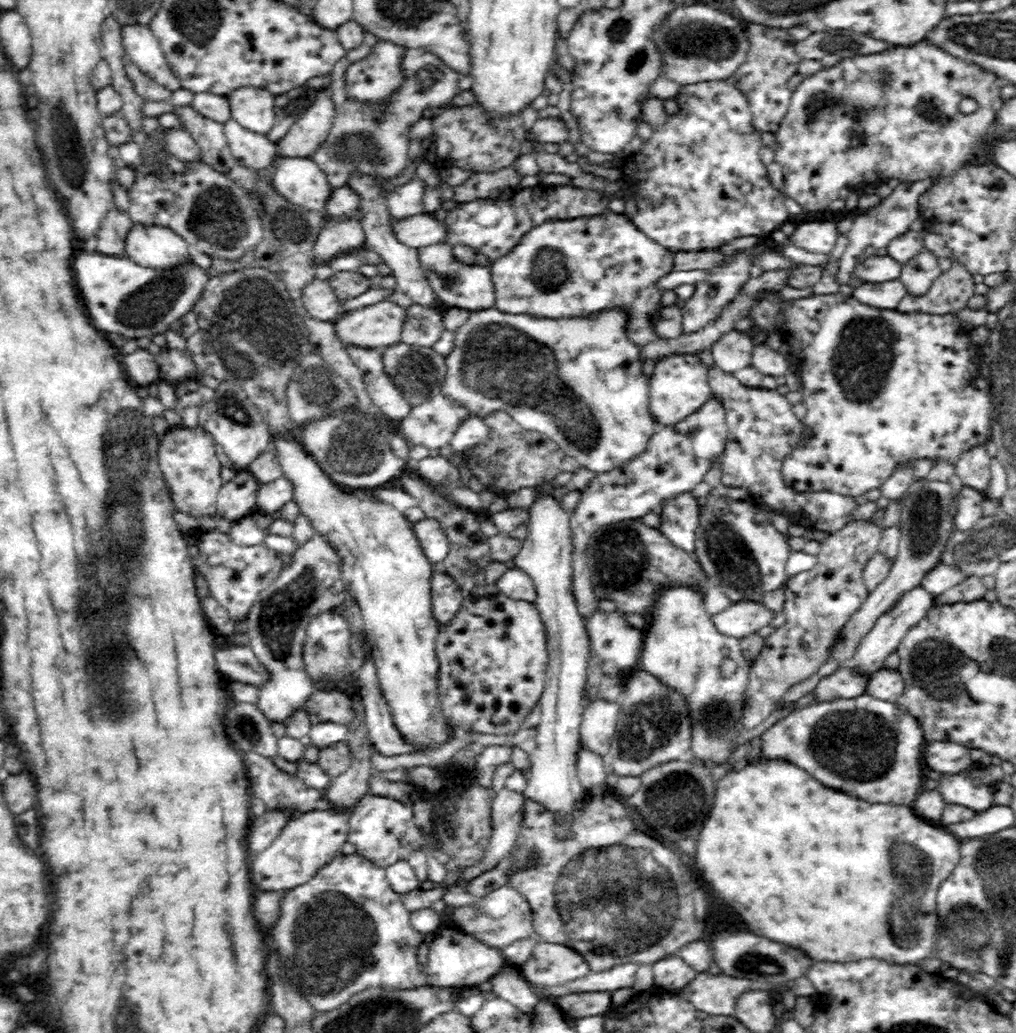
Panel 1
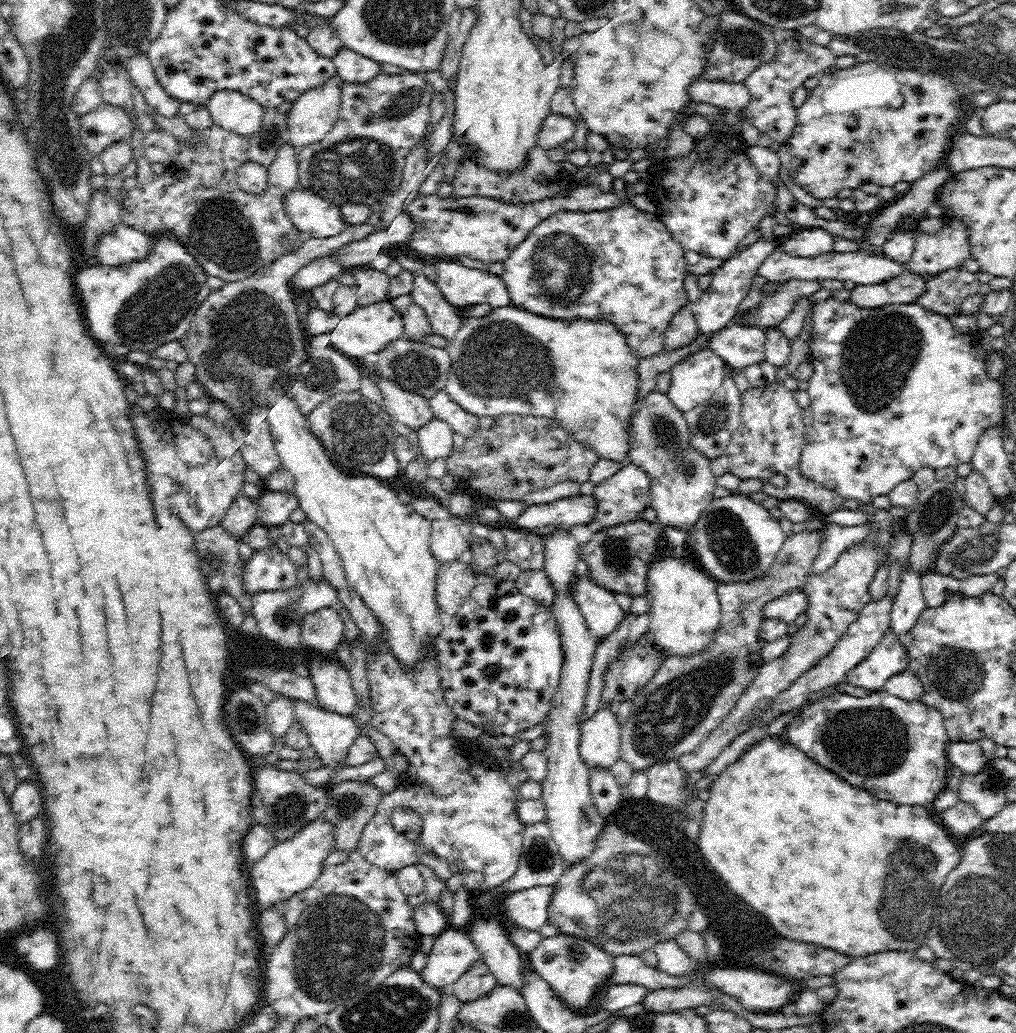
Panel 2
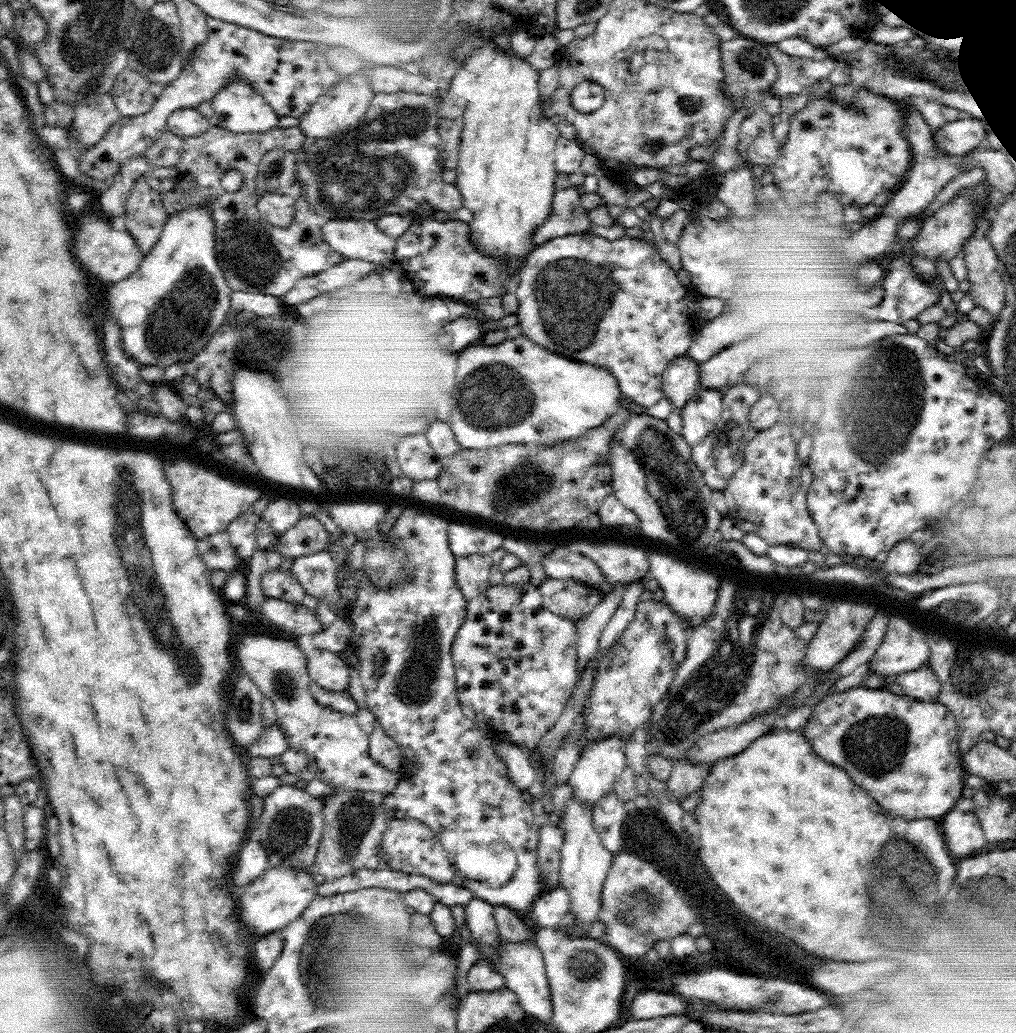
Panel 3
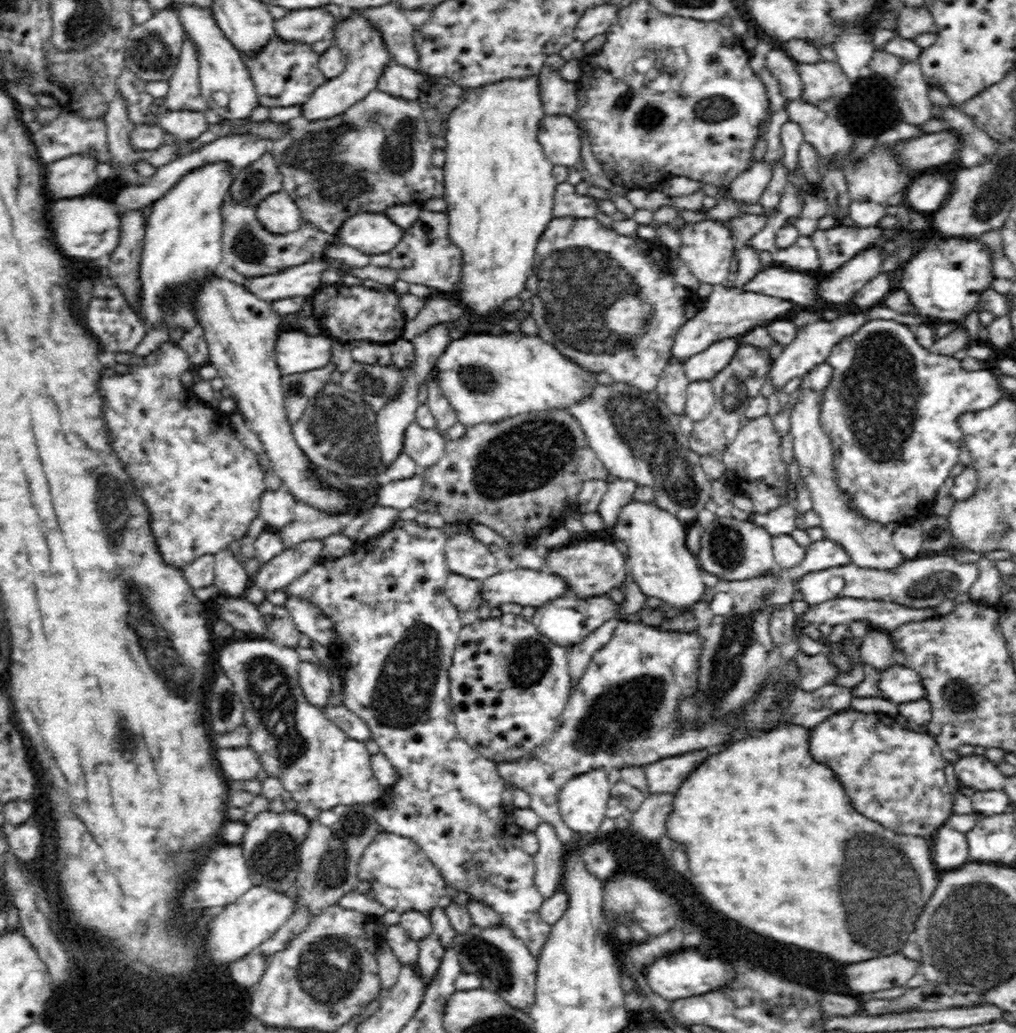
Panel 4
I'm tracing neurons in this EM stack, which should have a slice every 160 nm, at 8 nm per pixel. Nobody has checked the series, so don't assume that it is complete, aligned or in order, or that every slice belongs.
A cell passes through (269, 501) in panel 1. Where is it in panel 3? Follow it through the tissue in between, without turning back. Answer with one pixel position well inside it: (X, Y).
(281, 515)

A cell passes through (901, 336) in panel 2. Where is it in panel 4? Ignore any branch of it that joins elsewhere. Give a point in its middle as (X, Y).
(892, 413)

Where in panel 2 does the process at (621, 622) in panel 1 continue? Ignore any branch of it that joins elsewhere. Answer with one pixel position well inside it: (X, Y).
(599, 607)

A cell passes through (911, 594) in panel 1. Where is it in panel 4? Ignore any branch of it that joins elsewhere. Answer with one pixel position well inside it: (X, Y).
(872, 547)

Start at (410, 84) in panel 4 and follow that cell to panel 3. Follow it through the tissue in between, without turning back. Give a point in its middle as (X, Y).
(383, 79)

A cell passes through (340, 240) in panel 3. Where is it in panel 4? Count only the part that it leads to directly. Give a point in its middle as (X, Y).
(371, 233)

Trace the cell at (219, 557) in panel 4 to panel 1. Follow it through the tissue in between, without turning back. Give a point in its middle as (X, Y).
(236, 500)

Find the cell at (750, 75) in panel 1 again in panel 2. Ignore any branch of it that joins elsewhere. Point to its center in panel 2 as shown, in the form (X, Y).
(771, 111)

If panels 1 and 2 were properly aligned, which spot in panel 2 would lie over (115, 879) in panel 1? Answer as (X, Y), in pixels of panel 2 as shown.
(123, 870)

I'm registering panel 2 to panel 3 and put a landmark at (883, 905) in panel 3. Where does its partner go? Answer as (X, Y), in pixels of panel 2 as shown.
(879, 897)

